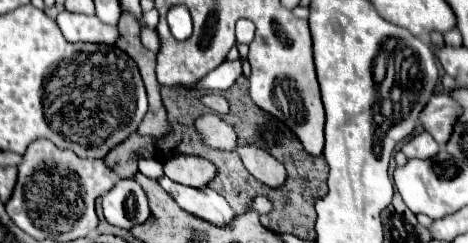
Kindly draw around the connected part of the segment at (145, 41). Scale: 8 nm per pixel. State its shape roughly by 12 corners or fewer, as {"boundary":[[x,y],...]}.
{"boundary":[[143,25],[140,38],[143,46],[154,53],[160,48],[155,29]]}

